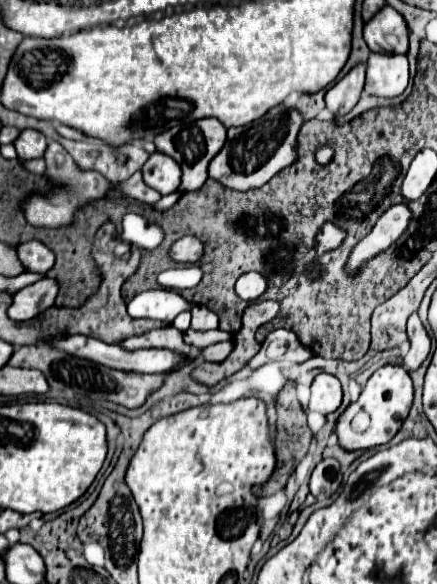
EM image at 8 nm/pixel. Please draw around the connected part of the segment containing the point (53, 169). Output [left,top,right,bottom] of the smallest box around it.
[24,141,108,227]

